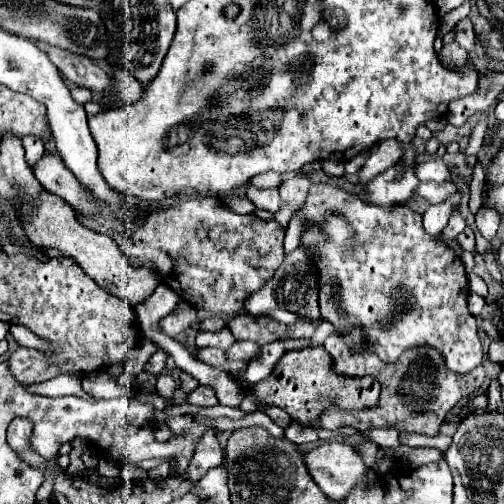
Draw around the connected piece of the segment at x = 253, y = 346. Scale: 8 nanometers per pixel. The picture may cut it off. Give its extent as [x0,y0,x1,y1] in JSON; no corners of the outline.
[226,340,260,364]

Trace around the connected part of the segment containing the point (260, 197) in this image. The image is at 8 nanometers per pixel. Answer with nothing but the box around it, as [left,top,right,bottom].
[246,186,282,214]

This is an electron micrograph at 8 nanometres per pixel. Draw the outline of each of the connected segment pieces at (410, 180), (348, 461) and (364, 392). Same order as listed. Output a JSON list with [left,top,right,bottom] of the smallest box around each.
[[366,168,418,208],[304,442,368,500],[240,348,380,426]]

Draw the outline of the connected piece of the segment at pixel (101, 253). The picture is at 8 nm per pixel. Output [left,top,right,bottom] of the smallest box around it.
[22,192,160,306]

